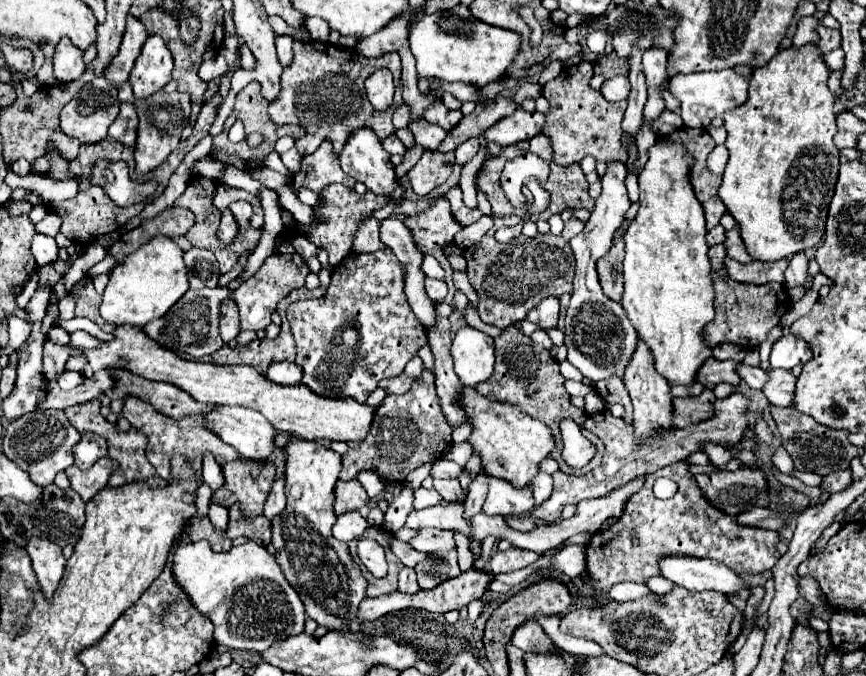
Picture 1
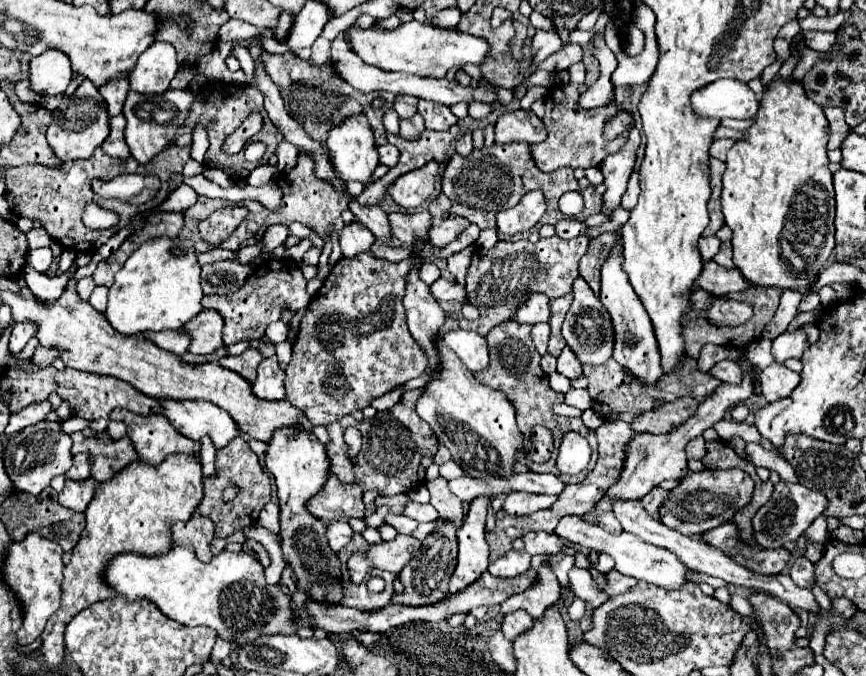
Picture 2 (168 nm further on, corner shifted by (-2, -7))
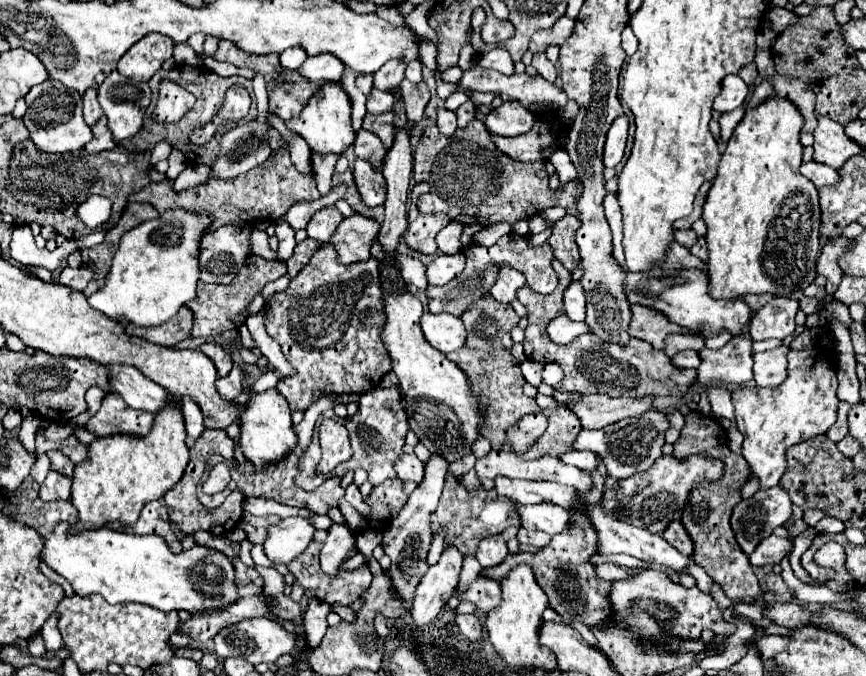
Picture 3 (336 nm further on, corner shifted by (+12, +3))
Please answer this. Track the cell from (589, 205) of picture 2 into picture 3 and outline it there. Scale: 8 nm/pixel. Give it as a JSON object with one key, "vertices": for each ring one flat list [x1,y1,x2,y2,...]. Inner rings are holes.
{"vertices":[[473,119,465,129,457,129,453,137,443,137,437,127,427,127,423,133,423,139,417,147,415,153,415,169,413,169,413,179,419,181,427,181,431,185,429,193,419,197,419,209,421,213,447,213,453,221,457,223,481,223,481,225,493,225,499,221,507,221,507,223,515,223,519,219,527,219,531,215,537,215,549,207,575,207,575,201,579,197,581,185,577,185,577,181,569,181,561,187,557,187,555,191,549,189,547,183,547,169,545,169,545,161,533,161,533,163,519,163,511,157,507,157,505,153,501,153,493,141,491,141,491,133,487,131,487,127,483,125,483,121]]}

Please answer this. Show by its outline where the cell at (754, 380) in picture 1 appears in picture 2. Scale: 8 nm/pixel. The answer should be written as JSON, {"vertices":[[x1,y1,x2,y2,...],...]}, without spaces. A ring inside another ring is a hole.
{"vertices":[[719,361,715,363,711,369,709,369,711,375,715,375,719,381,731,381,731,383,737,383,741,379,741,373,739,373,739,365,733,363,733,361]]}

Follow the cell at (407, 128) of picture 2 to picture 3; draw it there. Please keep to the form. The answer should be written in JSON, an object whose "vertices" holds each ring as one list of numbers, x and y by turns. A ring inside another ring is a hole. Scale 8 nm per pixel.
{"vertices":[[373,89,373,91,371,91,371,97,367,99,367,111,369,111,371,115,381,115,381,113,393,111,393,105,395,105,395,103,397,103,397,97,395,97,393,93]]}

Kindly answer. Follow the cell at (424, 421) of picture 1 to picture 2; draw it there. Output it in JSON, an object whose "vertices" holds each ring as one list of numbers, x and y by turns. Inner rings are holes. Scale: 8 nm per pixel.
{"vertices":[[421,389,405,391,397,405,361,423,355,421,351,415,345,415,343,419,327,425,327,433,329,433,327,453,331,459,331,471,337,475,341,483,357,483,363,491,373,489,387,497,393,497,399,493,409,493,411,489,415,489,425,481,425,469,433,463,433,455,437,453,439,443,431,427,427,427,427,423,423,423,423,419,419,419,419,415,415,413,415,403,419,395],[349,425,357,427,363,435,363,449,357,457,357,467,349,463,343,449,343,431]]}

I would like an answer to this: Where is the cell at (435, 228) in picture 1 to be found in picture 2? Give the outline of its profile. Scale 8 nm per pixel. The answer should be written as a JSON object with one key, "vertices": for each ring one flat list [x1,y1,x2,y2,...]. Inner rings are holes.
{"vertices":[[421,211,415,215,389,213,391,233,389,237,375,239,375,243,369,249,371,255,375,255,377,259,391,261,391,263,407,259,411,255,411,247,417,237,427,241,429,223,431,223,431,215,427,211]]}

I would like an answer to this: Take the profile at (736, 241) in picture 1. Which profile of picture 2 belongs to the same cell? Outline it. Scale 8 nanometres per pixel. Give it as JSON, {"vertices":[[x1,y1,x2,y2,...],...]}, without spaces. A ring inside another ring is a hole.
{"vertices":[[723,241,723,243,721,243,721,249,719,249,719,253,713,257,713,261,719,263,719,265,723,265,723,267,727,267,727,269,733,267,733,261,731,261,731,241]]}

